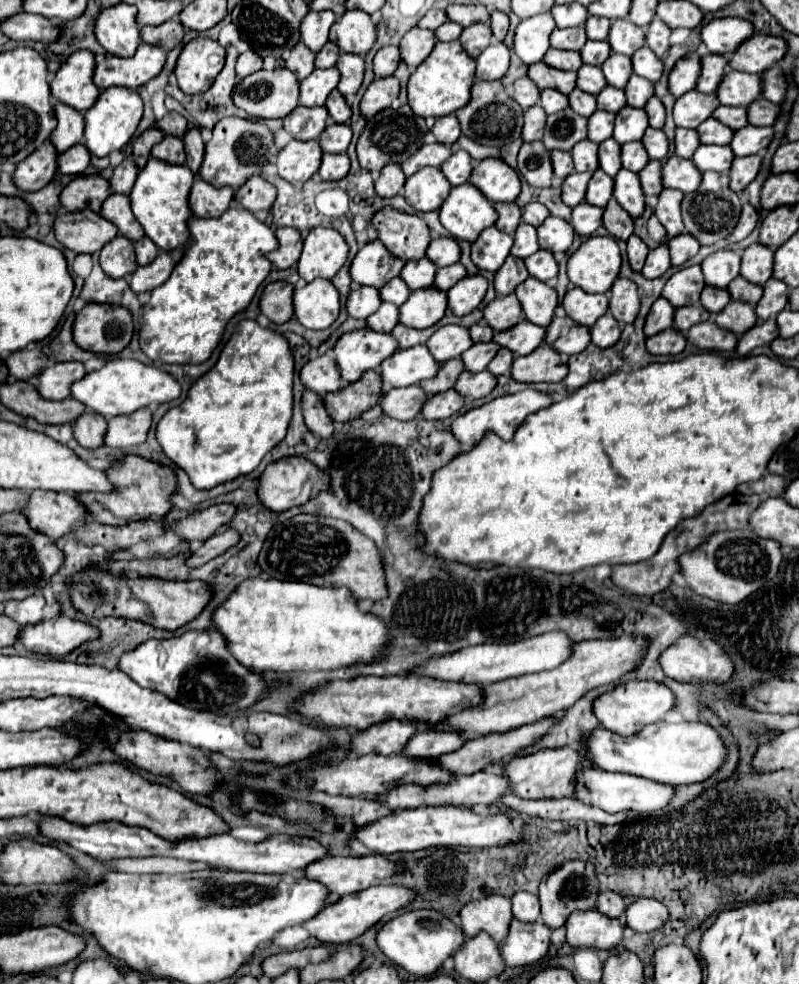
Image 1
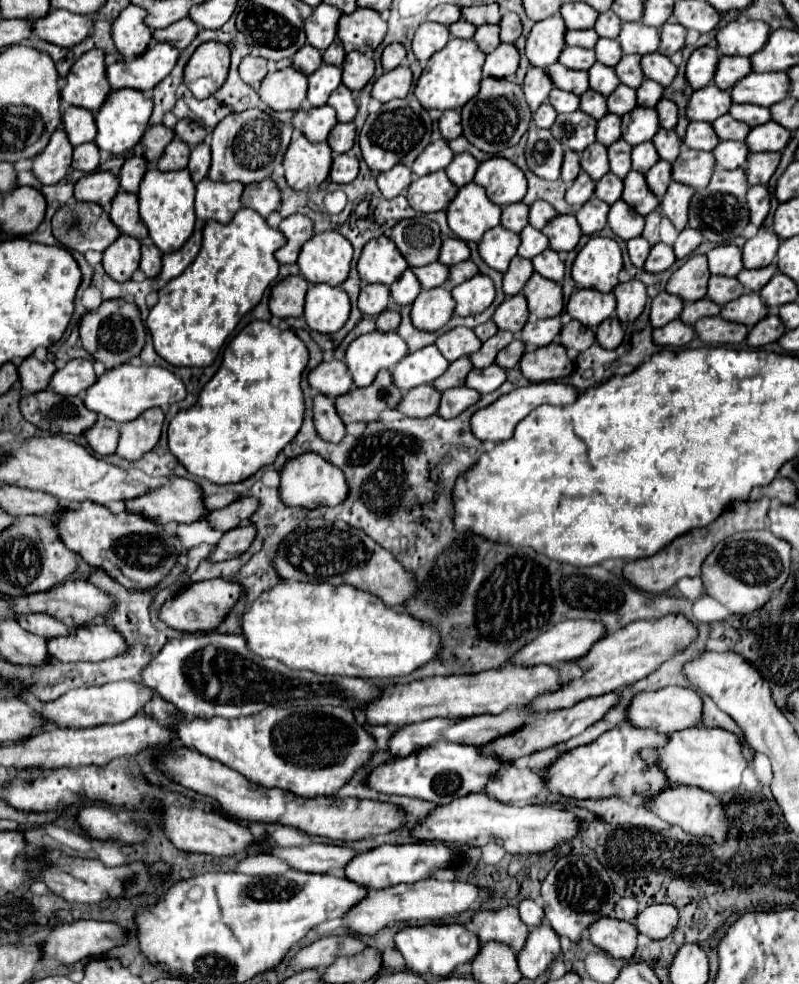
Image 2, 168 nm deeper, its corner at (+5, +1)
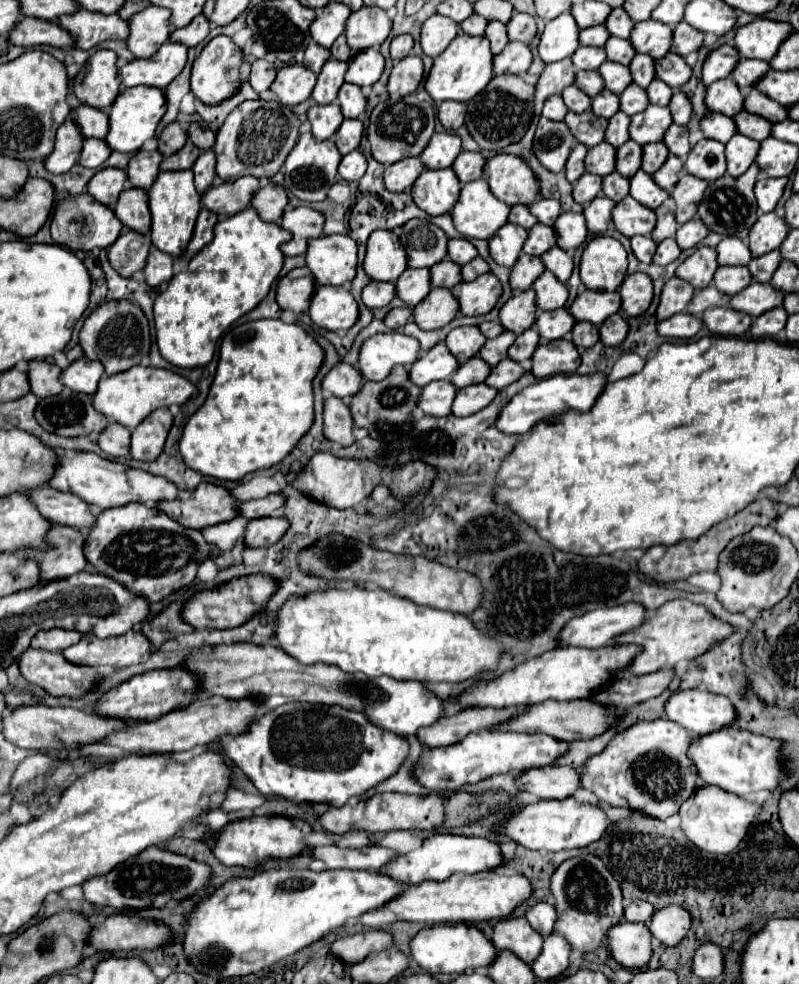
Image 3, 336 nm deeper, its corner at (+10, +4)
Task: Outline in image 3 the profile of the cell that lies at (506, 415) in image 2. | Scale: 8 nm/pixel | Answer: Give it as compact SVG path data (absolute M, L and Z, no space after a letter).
M594 372L588 376L558 374L558 376L538 380L536 384L524 388L520 394L516 394L506 404L506 408L502 408L502 414L498 418L498 430L502 430L506 434L528 434L538 422L560 416L566 410L588 412L594 406L594 402L598 400L598 396L604 392L606 382L608 382L608 374L600 374L600 372Z

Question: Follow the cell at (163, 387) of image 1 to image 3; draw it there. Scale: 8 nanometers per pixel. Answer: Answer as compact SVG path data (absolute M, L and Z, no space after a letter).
M134 366L134 368L126 370L124 374L102 376L98 390L94 394L94 406L106 418L134 430L156 408L168 408L172 404L184 404L192 396L198 396L198 388L190 380L182 378L180 374L174 374L174 372L162 370L162 368Z

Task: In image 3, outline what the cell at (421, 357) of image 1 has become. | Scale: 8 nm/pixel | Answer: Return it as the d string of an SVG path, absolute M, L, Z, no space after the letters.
M444 342L436 344L432 350L428 350L412 368L410 378L416 386L424 388L426 384L434 380L448 380L458 370L458 360L450 354L448 346Z

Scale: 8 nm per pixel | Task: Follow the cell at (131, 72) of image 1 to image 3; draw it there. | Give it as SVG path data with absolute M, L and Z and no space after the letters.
M166 42L152 58L134 60L120 68L122 86L156 86L166 88L184 68L188 60L188 46Z

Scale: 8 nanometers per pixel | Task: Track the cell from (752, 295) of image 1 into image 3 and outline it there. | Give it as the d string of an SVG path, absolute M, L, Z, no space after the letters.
M772 250L772 252L764 254L764 256L752 258L752 262L748 264L748 268L752 270L754 280L758 280L758 282L770 282L780 262L782 262L780 250Z

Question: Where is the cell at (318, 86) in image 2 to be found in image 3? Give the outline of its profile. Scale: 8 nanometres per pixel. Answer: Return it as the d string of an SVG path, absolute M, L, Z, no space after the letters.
M330 58L324 64L324 70L320 72L312 92L312 98L316 100L316 104L332 104L336 100L338 90L344 84L346 70L348 70L348 62L340 62L334 58Z

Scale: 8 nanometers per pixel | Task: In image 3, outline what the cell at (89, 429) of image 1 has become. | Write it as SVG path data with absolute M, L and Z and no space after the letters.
M112 422L98 436L98 444L112 458L128 458L130 456L130 434L132 432L126 426L120 426L120 424Z

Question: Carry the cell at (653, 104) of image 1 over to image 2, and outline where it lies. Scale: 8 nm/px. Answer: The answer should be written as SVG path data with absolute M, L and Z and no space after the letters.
M661 99L657 103L657 115L659 115L659 123L663 129L673 129L677 123L677 105L669 99Z

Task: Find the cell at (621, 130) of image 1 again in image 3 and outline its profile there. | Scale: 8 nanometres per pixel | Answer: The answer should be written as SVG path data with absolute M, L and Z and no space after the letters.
M650 104L644 114L632 116L630 138L634 142L640 142L640 146L650 144L650 142L662 142L670 124L672 124L670 110Z

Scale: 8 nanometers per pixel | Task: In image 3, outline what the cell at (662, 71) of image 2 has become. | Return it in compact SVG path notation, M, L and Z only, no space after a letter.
M668 52L664 58L656 60L656 76L672 88L680 88L692 76L692 68L684 62L684 58L676 52Z

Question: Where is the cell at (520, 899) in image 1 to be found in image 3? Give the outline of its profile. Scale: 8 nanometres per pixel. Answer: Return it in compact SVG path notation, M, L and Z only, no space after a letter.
M540 902L540 904L532 906L532 908L526 912L526 918L528 918L528 922L532 924L532 928L534 928L536 932L540 932L542 936L550 936L550 934L554 932L554 924L556 924L556 920L558 920L558 912L556 912L556 908L552 908L550 904Z

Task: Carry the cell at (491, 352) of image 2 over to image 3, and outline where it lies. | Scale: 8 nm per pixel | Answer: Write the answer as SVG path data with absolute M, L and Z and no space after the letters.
M504 330L498 338L488 340L488 342L484 344L484 348L480 350L480 358L484 358L484 360L494 368L502 358L506 358L508 348L512 346L514 340L516 340L516 336L514 336L512 332L508 332L508 330Z

